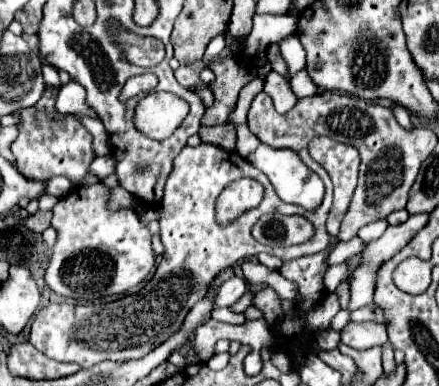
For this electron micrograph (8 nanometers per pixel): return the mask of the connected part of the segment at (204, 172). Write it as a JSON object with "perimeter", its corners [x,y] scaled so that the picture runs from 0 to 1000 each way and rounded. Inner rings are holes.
{"perimeter":[[[458,370],[453,381],[421,376],[417,391],[399,412],[394,448],[380,464],[371,536],[367,536],[367,624],[376,635],[376,655],[367,681],[358,687],[353,718],[312,759],[280,764],[253,785],[226,795],[180,795],[162,785],[121,785],[98,795],[75,842],[66,883],[112,930],[121,935],[166,935],[180,940],[189,956],[207,956],[230,935],[294,935],[321,930],[367,889],[376,889],[394,863],[403,863],[440,801],[449,780],[458,780],[481,728],[517,692],[535,692],[567,666],[590,661],[595,650],[622,655],[631,666],[677,671],[686,661],[713,661],[736,650],[749,635],[749,604],[740,593],[740,567],[754,536],[754,464],[749,453],[713,422],[713,443],[740,474],[740,510],[736,526],[713,541],[686,541],[677,531],[658,531],[636,521],[626,490],[613,479],[613,464],[576,438],[558,412],[540,407],[535,391],[513,391],[476,370]],[[544,459],[576,459],[604,484],[604,516],[590,536],[567,547],[531,578],[531,588],[494,588],[490,573],[490,521],[508,484],[522,469]],[[604,552],[645,552],[645,557],[690,557],[718,583],[718,614],[704,630],[677,635],[672,650],[626,650],[626,645],[590,645],[590,630],[576,624],[572,593]]]}

